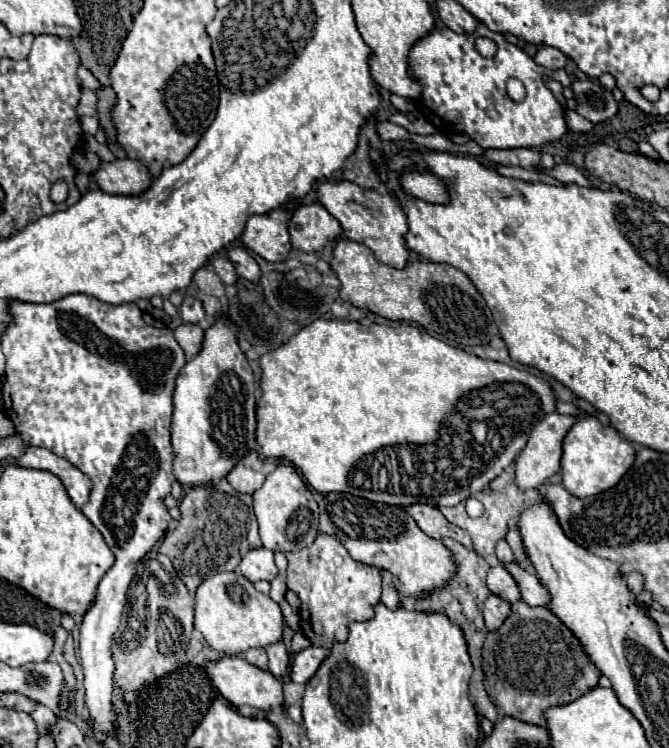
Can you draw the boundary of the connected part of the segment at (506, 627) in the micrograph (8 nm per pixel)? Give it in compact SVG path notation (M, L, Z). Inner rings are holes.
M524 600L514 602L504 624L486 636L482 666L484 688L494 706L504 716L536 726L546 724L546 708L584 696L600 678L576 636L548 608L532 608Z

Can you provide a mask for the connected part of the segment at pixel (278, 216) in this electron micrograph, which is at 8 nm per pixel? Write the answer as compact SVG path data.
M276 208L262 216L250 216L242 234L244 246L268 262L284 262L292 252L288 234L292 212L294 210Z

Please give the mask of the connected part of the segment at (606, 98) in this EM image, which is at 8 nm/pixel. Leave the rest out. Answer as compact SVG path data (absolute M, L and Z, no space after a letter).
M576 80L572 90L578 102L578 114L588 118L592 124L604 122L618 112L618 104L612 98L612 92L604 90L598 82Z

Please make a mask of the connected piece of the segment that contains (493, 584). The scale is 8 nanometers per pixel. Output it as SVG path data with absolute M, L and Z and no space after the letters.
M502 564L492 566L492 568L488 570L486 582L488 582L488 590L490 590L492 594L500 596L500 598L506 600L506 602L514 602L514 600L520 598L520 590L518 590L514 578L504 570Z

